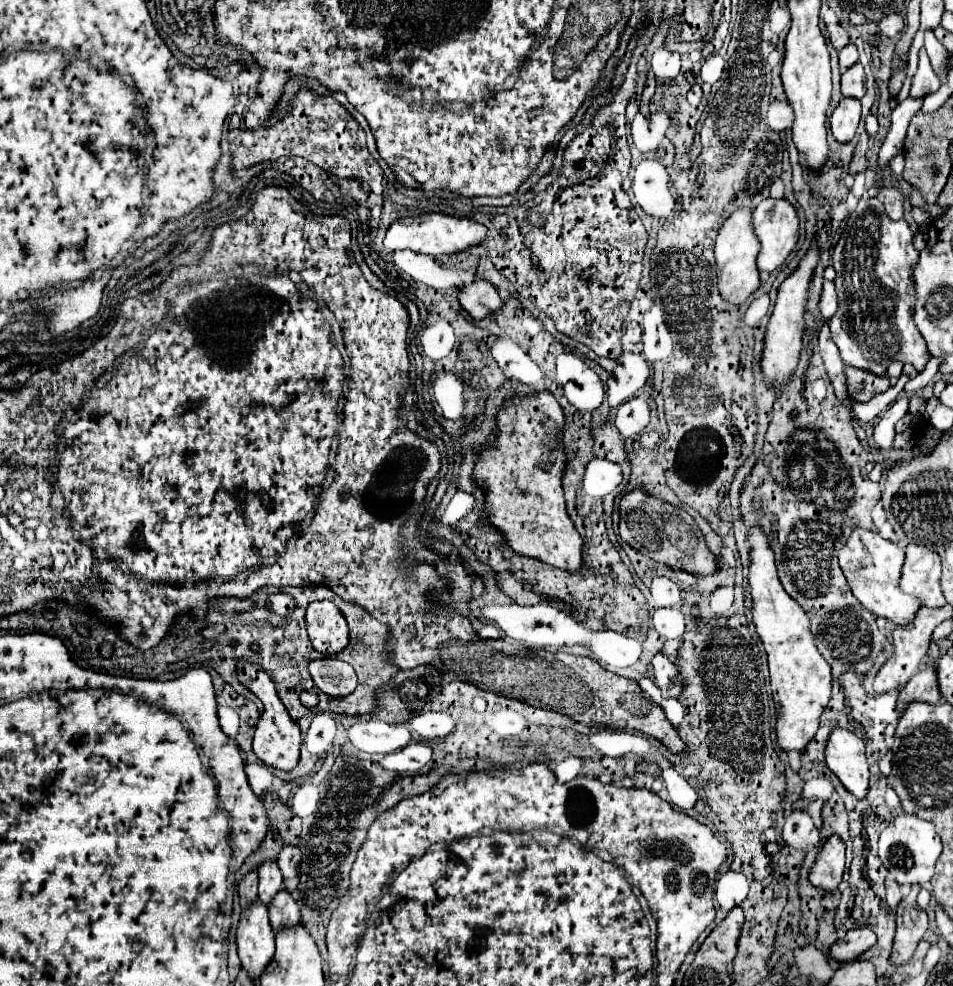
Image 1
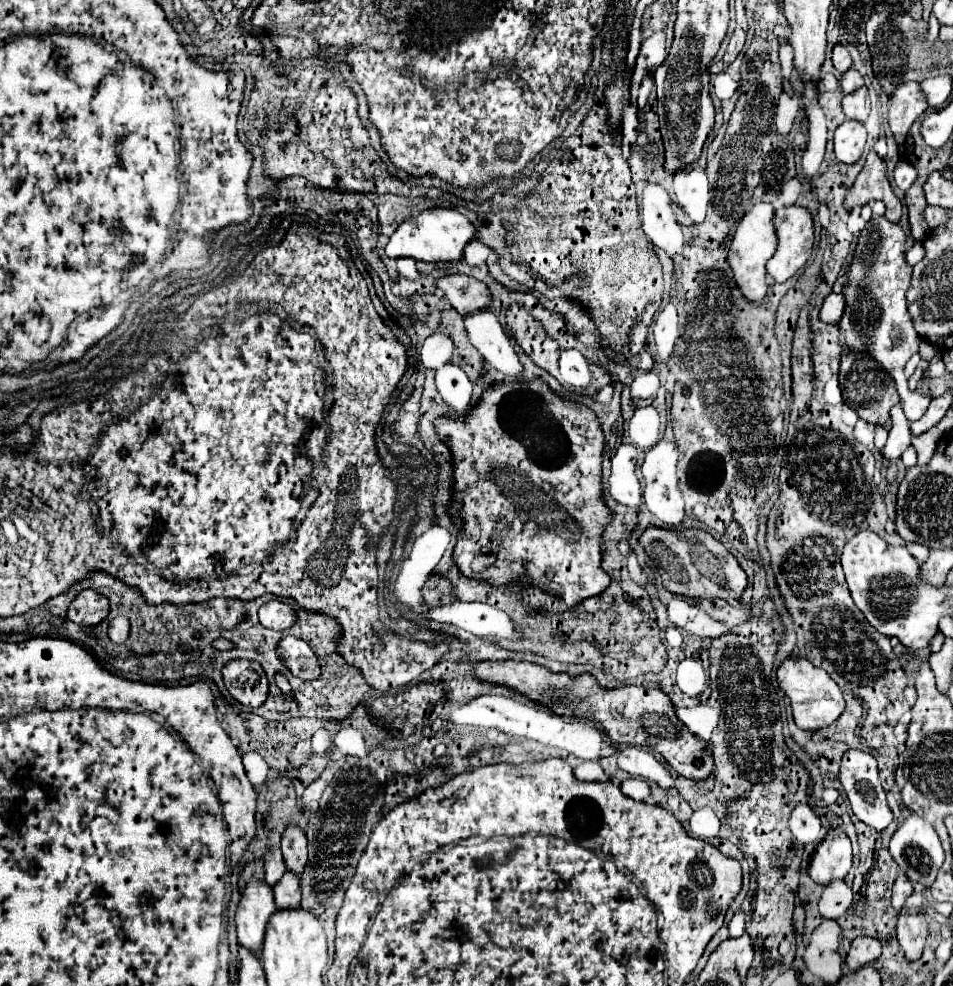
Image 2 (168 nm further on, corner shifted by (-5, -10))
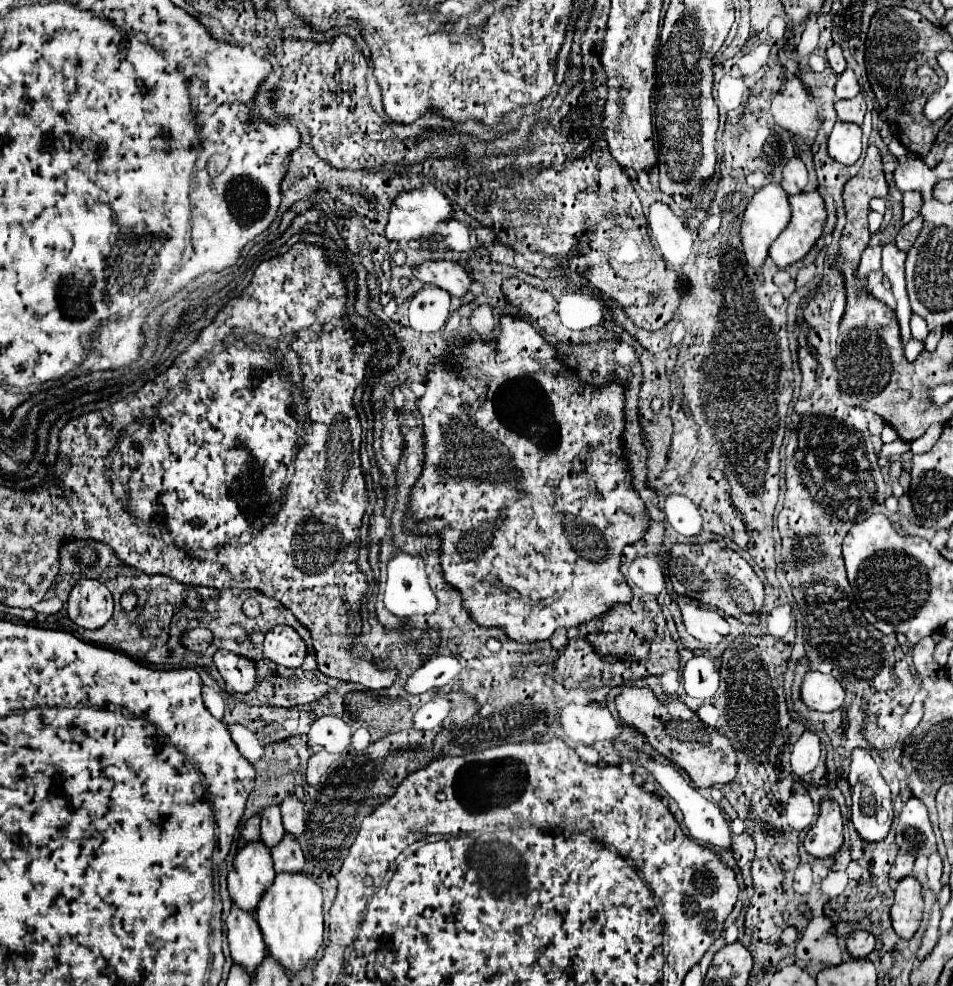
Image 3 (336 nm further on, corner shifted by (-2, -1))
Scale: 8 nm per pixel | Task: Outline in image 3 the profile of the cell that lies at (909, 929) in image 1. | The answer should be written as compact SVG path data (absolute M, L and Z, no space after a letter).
M903 877L895 889L895 903L891 907L893 929L901 939L911 939L921 925L923 897L921 883L913 877Z

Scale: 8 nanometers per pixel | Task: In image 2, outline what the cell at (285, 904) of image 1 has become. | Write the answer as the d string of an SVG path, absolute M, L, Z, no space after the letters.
M286 872L274 884L274 900L278 908L296 908L300 904L300 876Z

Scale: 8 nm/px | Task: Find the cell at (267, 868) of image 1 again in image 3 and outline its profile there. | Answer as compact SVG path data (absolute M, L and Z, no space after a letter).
M273 805L265 809L265 813L261 815L261 843L267 849L273 849L275 845L279 845L279 841L283 841L283 837L285 837L285 829L281 823L279 807Z

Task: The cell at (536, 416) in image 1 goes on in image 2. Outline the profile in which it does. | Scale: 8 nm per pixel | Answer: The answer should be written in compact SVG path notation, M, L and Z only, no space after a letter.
M534 378L532 384L524 382L498 382L484 388L478 404L470 408L466 416L440 416L434 422L438 438L448 446L452 454L452 496L448 502L448 514L452 522L458 526L458 544L454 548L454 564L466 578L474 578L480 582L488 582L492 586L506 584L524 584L540 588L552 596L562 598L570 608L578 606L582 600L600 596L610 586L610 576L602 570L602 534L608 526L612 512L602 498L602 452L604 452L604 432L600 428L598 416L584 404L578 402L562 402L562 398L550 390L546 382Z

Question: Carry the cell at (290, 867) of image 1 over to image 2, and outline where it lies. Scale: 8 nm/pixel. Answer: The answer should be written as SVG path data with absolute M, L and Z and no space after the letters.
M290 824L282 832L282 854L284 854L284 862L290 872L294 872L294 874L304 872L306 858L308 858L308 842L306 842L306 834L300 826Z

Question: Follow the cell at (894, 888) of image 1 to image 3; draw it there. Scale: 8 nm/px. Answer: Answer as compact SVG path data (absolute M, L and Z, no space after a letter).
M901 853L901 855L895 859L895 863L893 863L891 871L889 871L889 883L891 883L891 887L895 887L903 875L907 877L907 875L911 873L913 861L915 861L915 857L911 857L911 855L907 855L907 853Z

